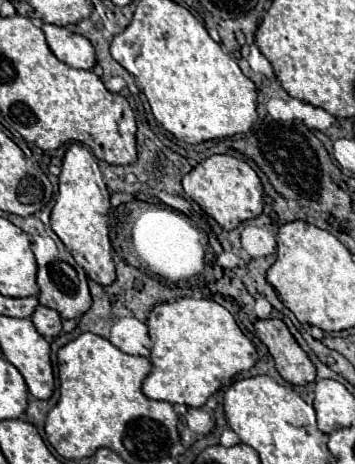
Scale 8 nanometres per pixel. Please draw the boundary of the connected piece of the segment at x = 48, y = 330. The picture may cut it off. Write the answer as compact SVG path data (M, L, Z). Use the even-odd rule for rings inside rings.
M44 305L36 307L32 323L36 325L38 333L42 333L44 337L56 337L62 331L62 317L54 309L48 309Z

